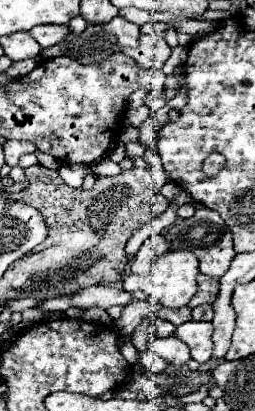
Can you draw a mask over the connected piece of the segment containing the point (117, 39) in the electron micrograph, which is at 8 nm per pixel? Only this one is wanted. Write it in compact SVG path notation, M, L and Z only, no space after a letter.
M113 17L113 21L101 25L87 25L79 35L69 31L69 37L63 41L65 55L81 63L99 63L123 47L137 45L139 27L123 17Z

